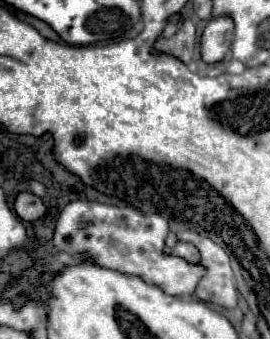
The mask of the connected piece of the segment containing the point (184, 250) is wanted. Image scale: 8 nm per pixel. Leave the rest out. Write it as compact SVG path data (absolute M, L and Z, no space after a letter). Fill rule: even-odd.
M178 242L174 248L172 248L172 256L180 256L180 258L186 258L188 262L198 262L198 250L192 246L192 244L188 244L188 242Z

